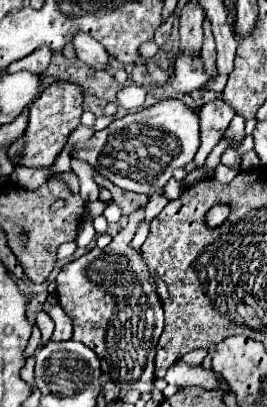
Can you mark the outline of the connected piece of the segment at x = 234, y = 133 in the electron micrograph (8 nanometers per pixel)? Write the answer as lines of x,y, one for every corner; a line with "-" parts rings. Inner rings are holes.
235,114
235,118
231,120
231,126
229,126
229,130
227,130
227,136
229,136
231,140
241,140
241,138
245,136
243,124
245,124
245,118
241,118
239,114

